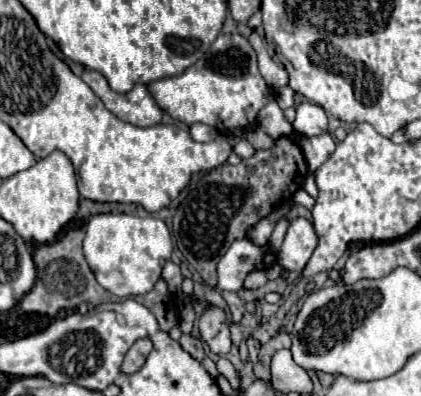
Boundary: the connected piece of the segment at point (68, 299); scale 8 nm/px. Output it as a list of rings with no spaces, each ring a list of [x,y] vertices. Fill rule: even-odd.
[[[77,228],[77,230],[69,230],[57,242],[43,244],[35,250],[33,260],[37,266],[37,282],[31,288],[31,292],[27,292],[27,296],[23,296],[23,300],[19,302],[23,312],[57,316],[61,310],[77,310],[79,304],[83,304],[83,302],[87,302],[91,306],[99,306],[105,302],[119,300],[119,298],[111,296],[111,292],[107,292],[103,286],[97,284],[97,280],[83,256],[83,248],[81,248],[83,238],[85,238],[85,230]]]

